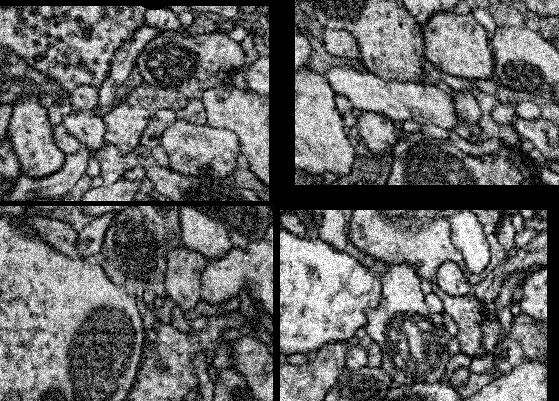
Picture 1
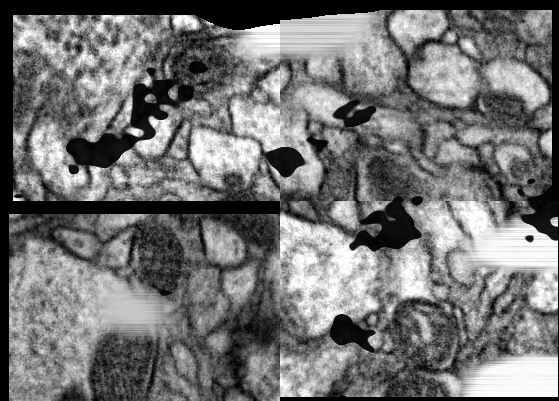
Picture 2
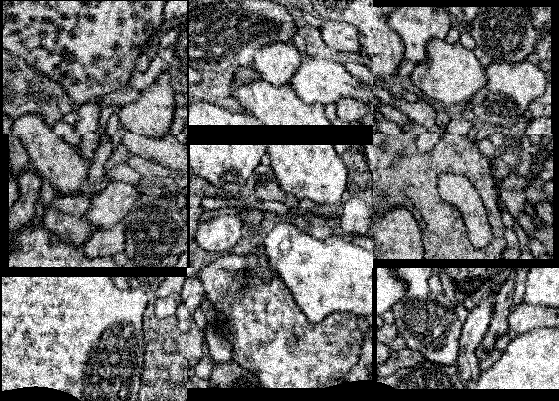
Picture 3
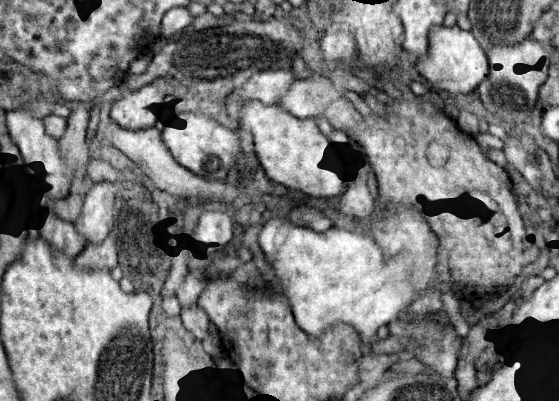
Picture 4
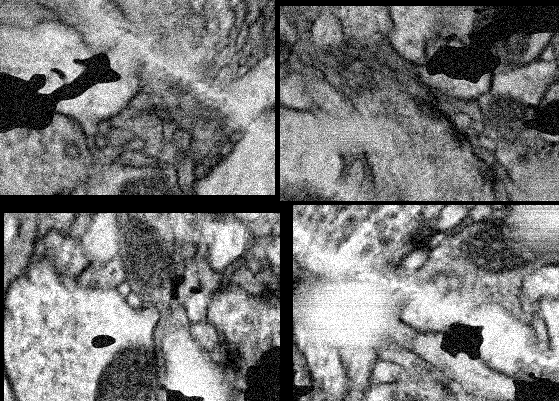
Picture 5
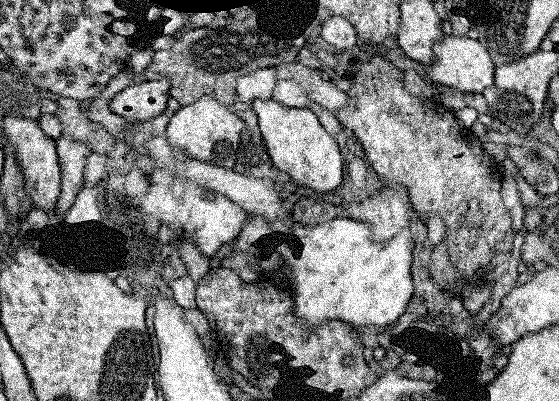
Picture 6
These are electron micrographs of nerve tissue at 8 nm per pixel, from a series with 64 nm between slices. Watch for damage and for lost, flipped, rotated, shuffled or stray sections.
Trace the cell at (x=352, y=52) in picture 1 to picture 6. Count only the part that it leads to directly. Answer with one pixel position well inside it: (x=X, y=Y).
(x=339, y=33)

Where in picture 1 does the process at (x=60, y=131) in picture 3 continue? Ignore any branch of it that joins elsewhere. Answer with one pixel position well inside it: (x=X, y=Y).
(x=69, y=144)

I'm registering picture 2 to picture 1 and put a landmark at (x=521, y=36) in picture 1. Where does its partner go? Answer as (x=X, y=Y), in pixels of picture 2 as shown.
(x=507, y=66)

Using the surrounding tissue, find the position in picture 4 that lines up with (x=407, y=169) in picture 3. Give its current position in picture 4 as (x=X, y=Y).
(x=421, y=182)

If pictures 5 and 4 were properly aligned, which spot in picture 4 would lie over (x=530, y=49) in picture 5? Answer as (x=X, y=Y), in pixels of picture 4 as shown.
(x=522, y=28)

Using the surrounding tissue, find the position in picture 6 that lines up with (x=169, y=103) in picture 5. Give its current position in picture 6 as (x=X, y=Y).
(x=441, y=308)

